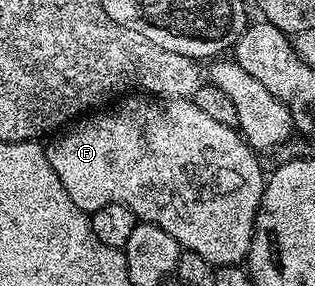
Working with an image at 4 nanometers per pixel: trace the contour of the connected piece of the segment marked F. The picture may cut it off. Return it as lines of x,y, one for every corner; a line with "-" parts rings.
127,96
116,101
110,108
103,108
98,112
91,112
86,116
74,119
66,128
60,129
51,140
52,142
46,143
45,146
47,159
57,176
57,180
61,180
69,200
73,200
73,204
77,204
77,208
90,212
97,208
105,208
105,204
113,204
114,202
125,204
125,208
129,208
135,213
138,221
156,222
158,226
165,228
165,232
169,232
169,236
173,236
173,240
179,242
182,249
197,252
197,255
210,262
215,268
237,266
246,259
255,231
255,213
259,210
259,201
263,195
265,171
256,151
251,149
250,144
243,139
243,135
239,133
238,129
211,119
205,112
201,112
201,108
197,108
194,100
158,96

